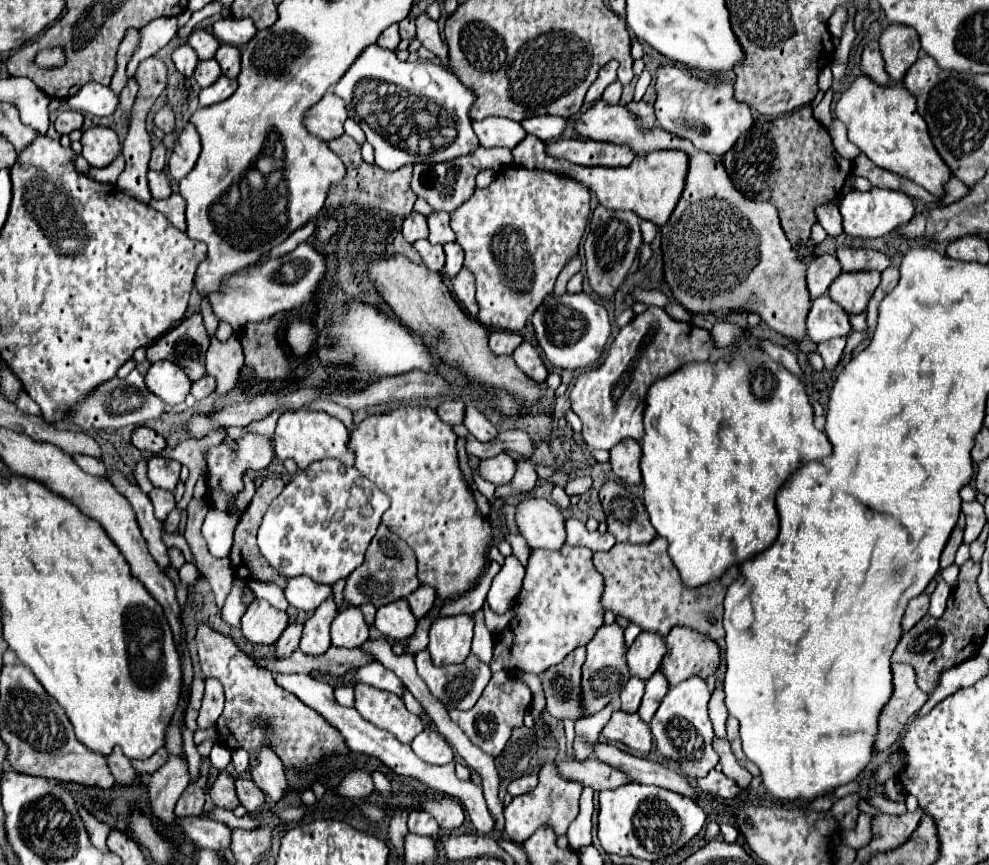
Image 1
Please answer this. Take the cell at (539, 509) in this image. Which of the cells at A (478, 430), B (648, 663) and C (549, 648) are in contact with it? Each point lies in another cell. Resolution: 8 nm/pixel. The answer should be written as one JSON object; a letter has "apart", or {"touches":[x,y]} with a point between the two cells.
{"A":"apart","B":"apart","C":{"touches":[548,549]}}

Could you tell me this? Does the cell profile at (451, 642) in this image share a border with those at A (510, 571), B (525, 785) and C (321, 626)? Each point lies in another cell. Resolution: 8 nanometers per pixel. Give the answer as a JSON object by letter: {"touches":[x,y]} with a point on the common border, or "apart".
{"A":"apart","B":"apart","C":"apart"}

